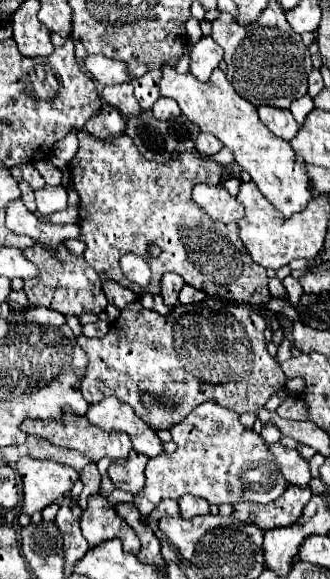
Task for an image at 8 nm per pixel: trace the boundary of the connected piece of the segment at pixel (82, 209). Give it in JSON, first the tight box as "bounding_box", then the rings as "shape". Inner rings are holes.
{"bounding_box":[69,131,271,305],"shape":[[[87,131],[77,133],[79,139],[79,151],[69,163],[71,173],[71,185],[79,193],[79,227],[81,227],[81,241],[87,245],[85,259],[87,263],[97,271],[109,273],[117,283],[125,285],[137,295],[143,293],[161,293],[161,277],[171,271],[185,279],[187,285],[201,289],[203,293],[211,297],[221,297],[223,301],[233,303],[249,303],[249,305],[265,305],[271,299],[271,293],[267,289],[267,273],[261,265],[257,265],[249,253],[245,251],[245,245],[237,235],[231,235],[227,231],[225,223],[213,221],[201,207],[195,205],[191,199],[191,191],[197,183],[209,183],[217,185],[223,181],[225,165],[219,165],[207,157],[203,157],[197,149],[183,151],[175,161],[169,163],[155,163],[147,161],[137,147],[133,145],[129,135],[117,137],[113,143],[103,143],[101,139],[95,139]],[[149,245],[157,245],[161,249],[159,257],[151,257]],[[125,253],[135,253],[143,257],[151,267],[151,281],[147,287],[141,287],[137,283],[131,283],[119,269],[119,259]]]}

